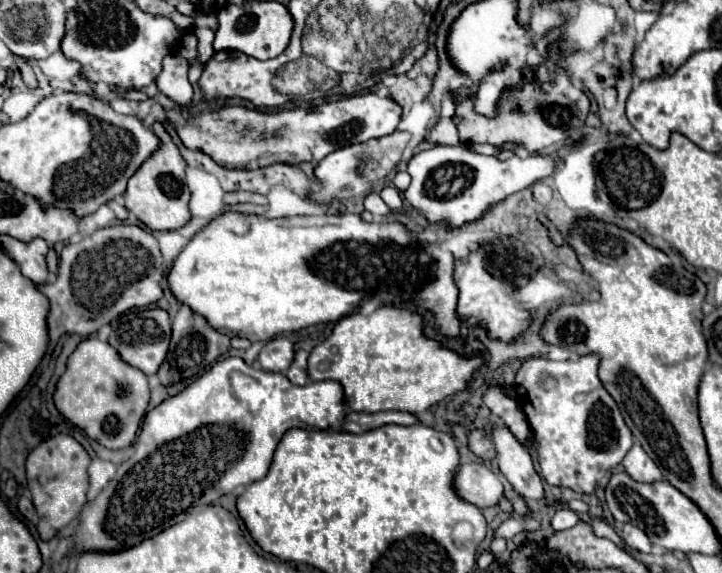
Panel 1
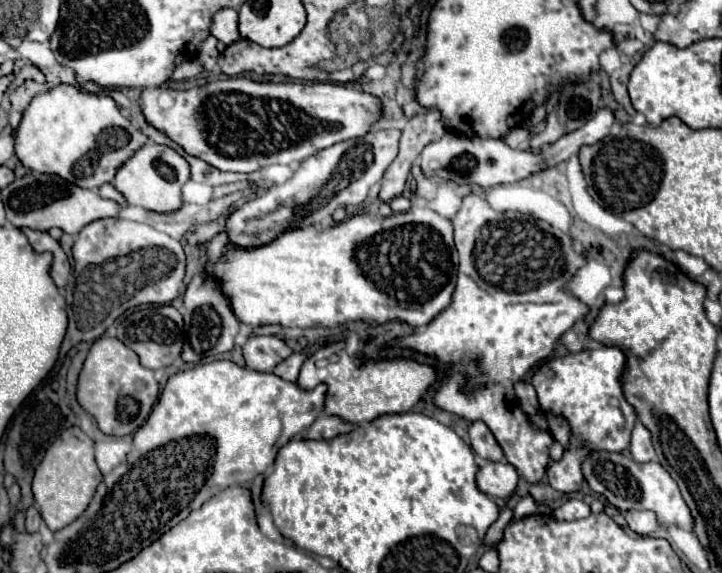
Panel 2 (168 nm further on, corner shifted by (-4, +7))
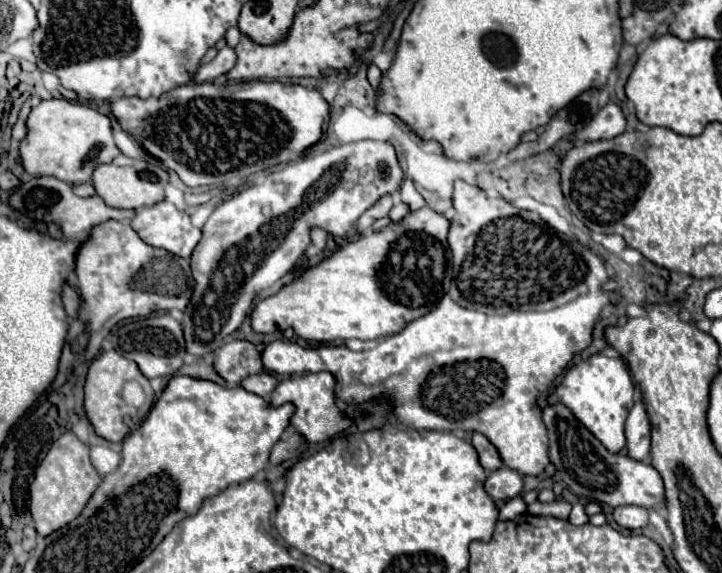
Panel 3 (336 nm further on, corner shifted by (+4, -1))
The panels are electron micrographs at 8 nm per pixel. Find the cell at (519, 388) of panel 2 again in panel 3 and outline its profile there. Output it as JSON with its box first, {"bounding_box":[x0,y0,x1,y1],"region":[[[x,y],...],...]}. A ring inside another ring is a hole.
{"bounding_box":[543,404,665,508],"region":[[[551,404],[543,408],[543,424],[547,426],[549,436],[549,460],[573,494],[611,508],[625,504],[653,508],[655,504],[665,502],[663,482],[653,466],[641,460],[631,460],[627,454],[607,452],[607,448],[603,448],[603,444],[573,416],[565,404]]]}

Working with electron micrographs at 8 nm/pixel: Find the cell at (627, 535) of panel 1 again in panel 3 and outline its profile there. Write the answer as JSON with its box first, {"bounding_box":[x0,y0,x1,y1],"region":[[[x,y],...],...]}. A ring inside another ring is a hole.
{"bounding_box":[613,506,647,530],"region":[[[639,506],[615,508],[613,510],[613,518],[623,528],[631,528],[631,530],[645,528],[647,526],[647,508],[639,508]]]}

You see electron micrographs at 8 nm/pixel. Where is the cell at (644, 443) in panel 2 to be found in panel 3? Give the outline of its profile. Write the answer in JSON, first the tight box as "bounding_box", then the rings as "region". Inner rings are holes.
{"bounding_box":[625,394,651,460],"region":[[[637,394],[635,404],[629,412],[627,426],[625,426],[625,436],[627,436],[627,448],[629,456],[635,460],[643,460],[649,454],[649,444],[651,444],[651,420],[647,416],[645,404],[641,396]]]}

